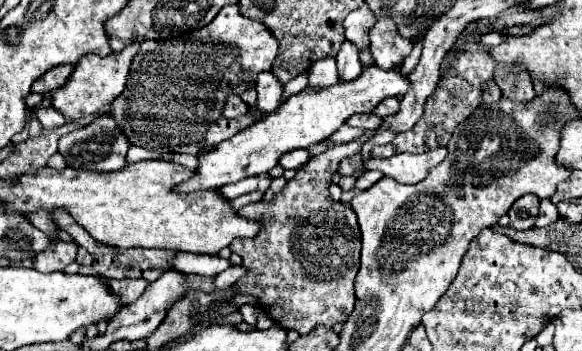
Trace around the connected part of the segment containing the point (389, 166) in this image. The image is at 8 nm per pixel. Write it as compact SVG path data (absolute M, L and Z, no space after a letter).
M436 148L424 154L394 154L392 158L368 158L366 170L380 170L384 176L396 178L400 184L416 184L444 160L446 148Z

